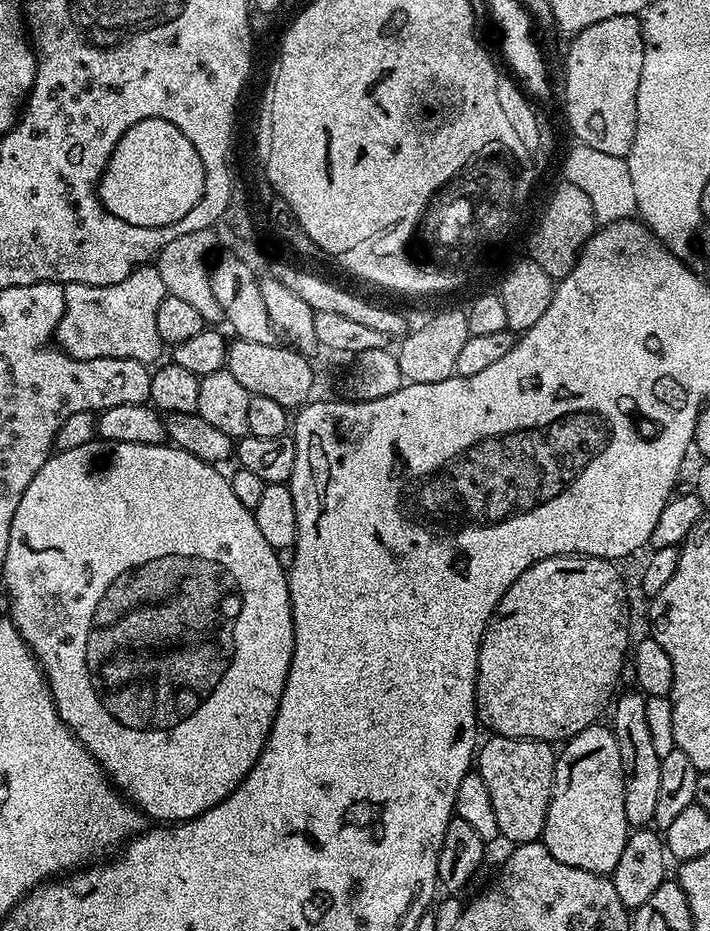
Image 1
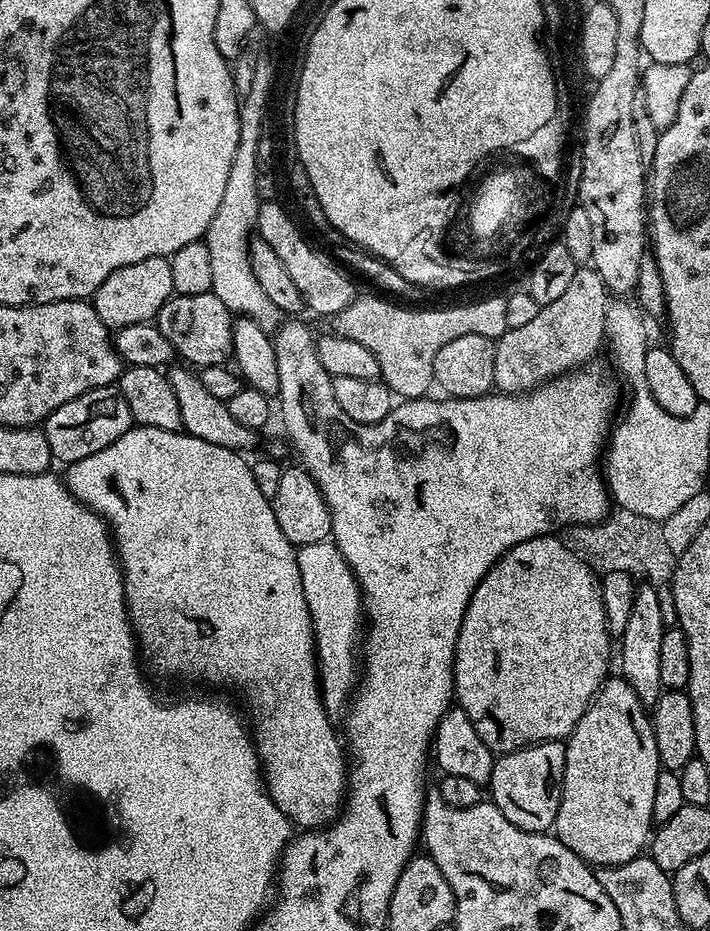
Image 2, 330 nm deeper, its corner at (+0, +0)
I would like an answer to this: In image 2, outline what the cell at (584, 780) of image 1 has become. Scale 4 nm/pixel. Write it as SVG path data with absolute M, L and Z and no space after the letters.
M609 678L600 685L596 696L588 703L588 709L582 714L582 718L576 723L576 729L567 737L564 744L564 781L560 787L560 805L554 825L554 835L575 854L579 860L583 860L589 866L618 866L625 864L641 855L649 847L650 837L654 831L654 788L657 785L658 774L661 770L658 758L658 742L654 738L654 730L646 705L634 694L634 690L622 678Z

